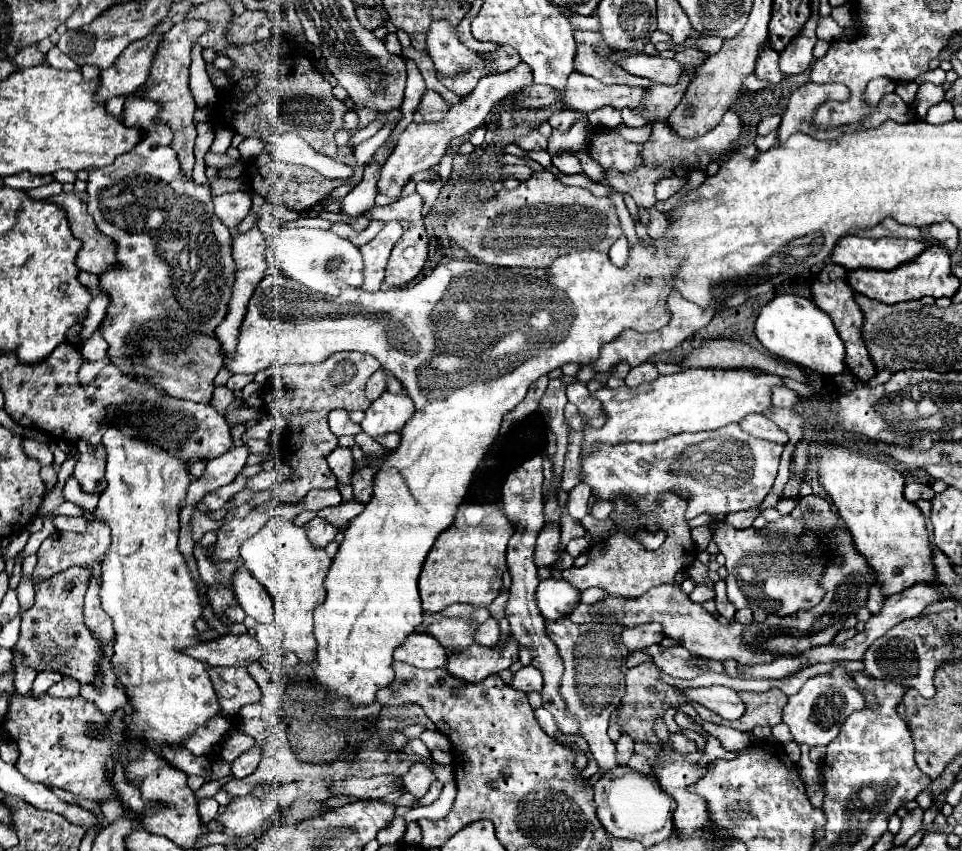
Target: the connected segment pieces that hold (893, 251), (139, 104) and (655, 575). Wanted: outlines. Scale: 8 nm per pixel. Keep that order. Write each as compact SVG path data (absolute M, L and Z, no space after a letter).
M842 236L832 252L832 262L844 266L846 270L874 268L874 270L894 270L900 264L914 260L922 250L924 242L908 238L858 238Z
M126 96L124 104L124 124L136 126L144 134L140 144L114 160L112 166L90 170L88 182L88 212L94 216L96 226L114 238L118 244L118 262L120 266L100 276L100 290L110 296L108 316L104 320L104 332L110 350L114 356L132 356L134 350L128 348L126 336L132 330L132 324L142 324L152 318L172 316L184 322L190 330L202 334L214 334L214 328L222 322L228 310L230 288L234 284L234 260L232 260L232 236L228 228L216 218L212 210L210 186L198 186L194 182L184 182L178 158L174 150L170 150L172 132L168 126L156 122L158 104L152 100L144 100L140 96Z
M662 494L658 498L658 530L666 532L666 540L658 550L646 550L644 544L636 542L634 532L646 532L646 516L630 502L630 498L614 498L614 512L610 514L610 538L606 542L590 546L588 562L582 568L568 568L562 572L562 578L568 580L578 590L598 586L612 596L620 598L638 598L646 590L660 584L674 584L676 572L684 570L696 560L696 546L690 538L690 526L684 518L686 502L676 494Z

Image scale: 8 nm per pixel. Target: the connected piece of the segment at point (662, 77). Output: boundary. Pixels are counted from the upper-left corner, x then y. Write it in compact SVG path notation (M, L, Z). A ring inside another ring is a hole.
M636 54L628 56L622 62L622 68L628 74L650 78L656 84L674 84L680 80L684 74L686 66L676 62L674 58L662 58L662 56L646 56L646 54Z

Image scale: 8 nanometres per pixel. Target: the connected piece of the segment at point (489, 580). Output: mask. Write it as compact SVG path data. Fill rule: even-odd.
M463 502L458 508L454 524L438 536L424 562L418 582L424 612L438 614L450 604L490 606L490 602L502 590L502 574L508 570L506 544L514 530L516 522L508 520L497 503Z

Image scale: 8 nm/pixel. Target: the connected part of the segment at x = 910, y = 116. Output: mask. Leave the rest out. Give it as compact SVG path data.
M886 94L882 98L882 102L878 104L876 112L870 114L870 118L864 120L864 124L858 124L856 128L876 128L880 126L884 120L894 120L894 122L912 122L916 120L914 110L902 102L902 98L898 94Z

